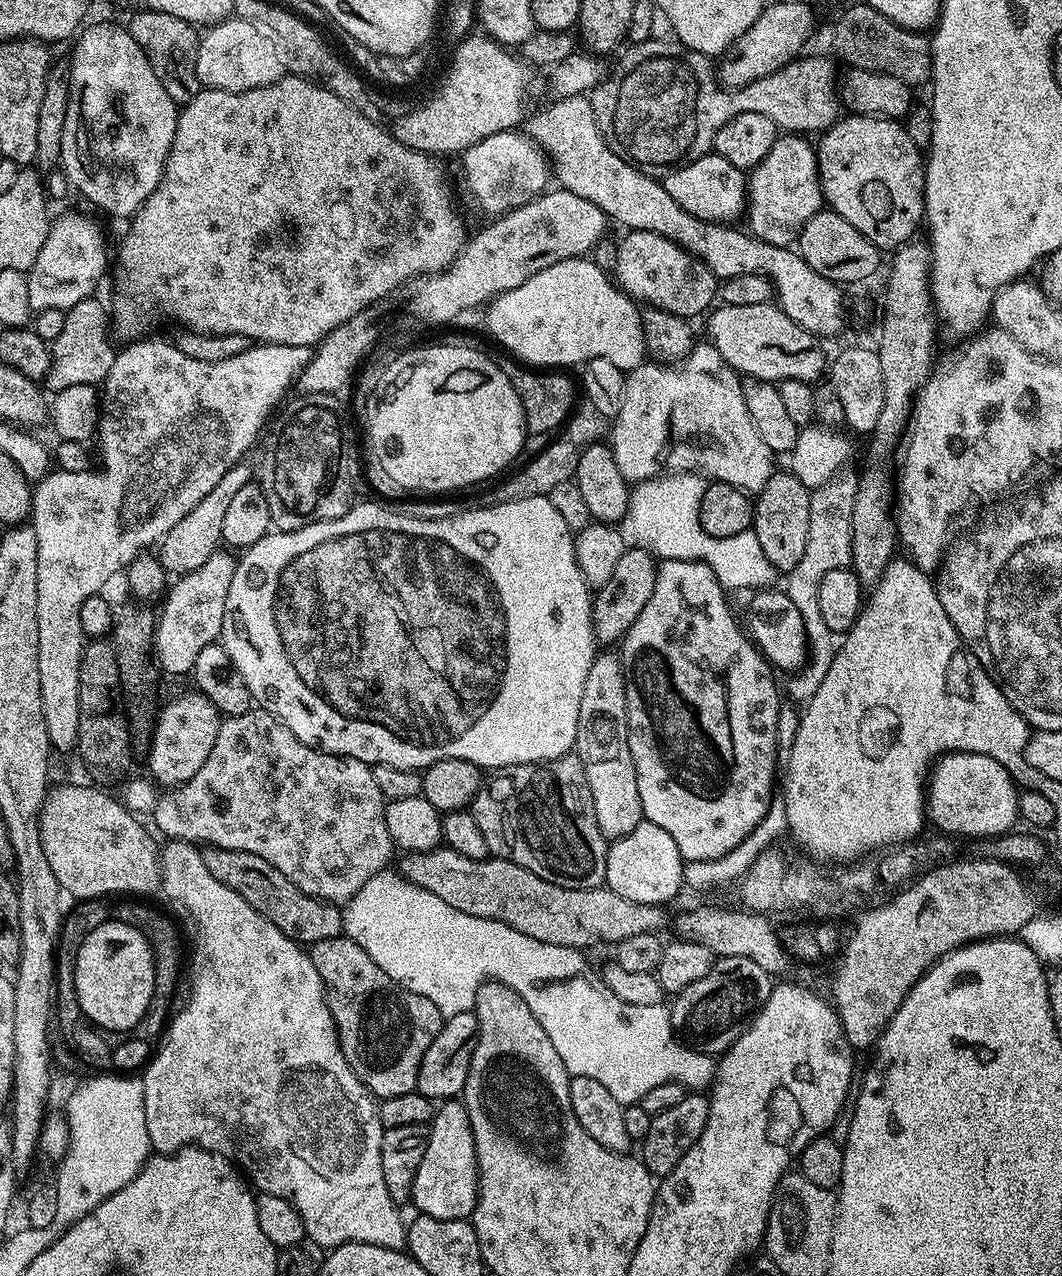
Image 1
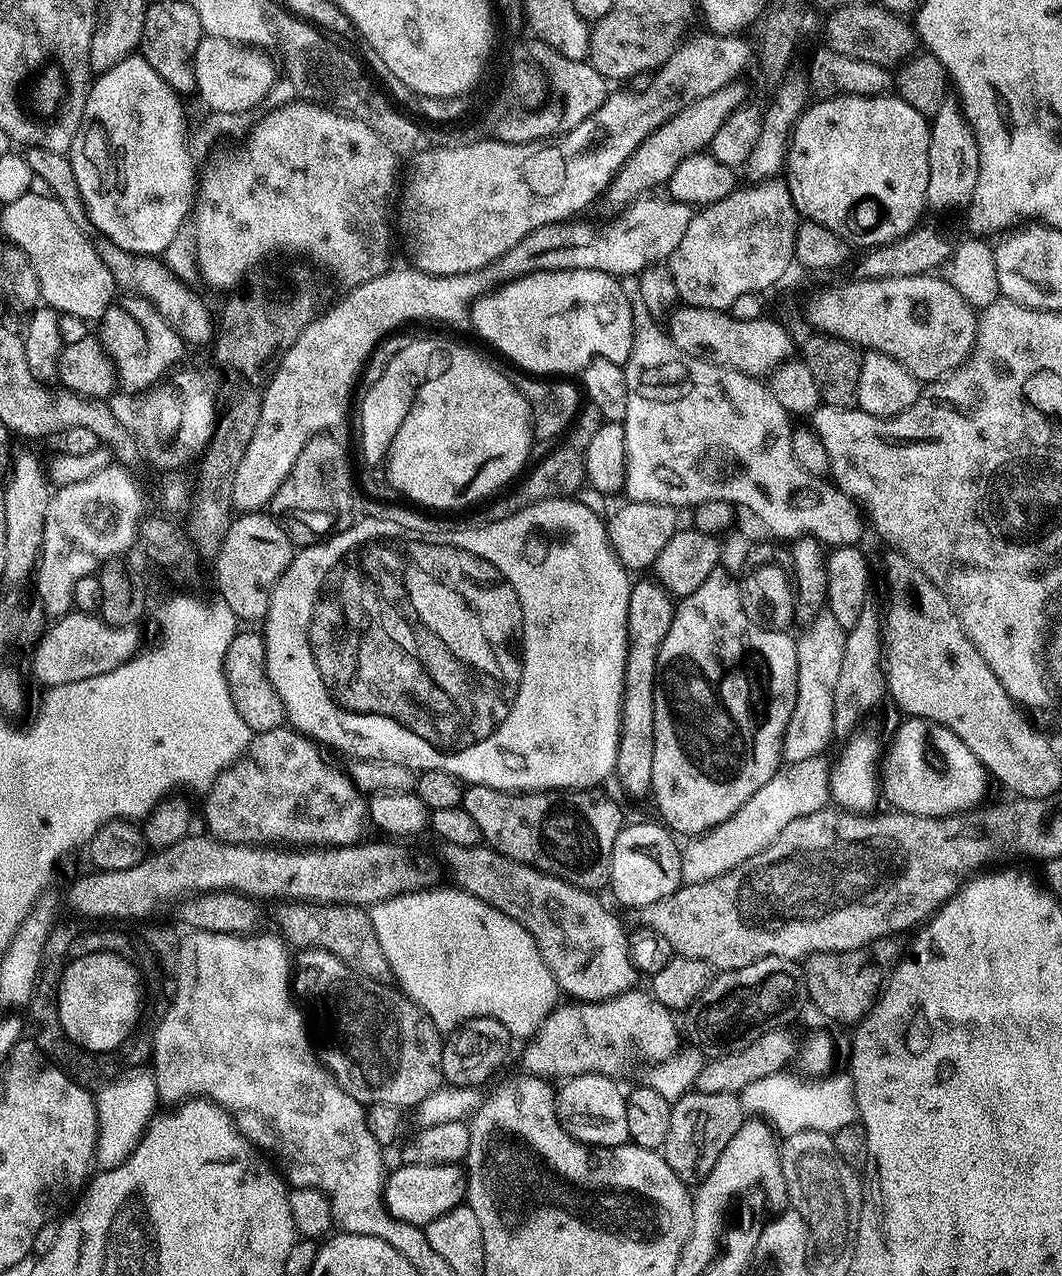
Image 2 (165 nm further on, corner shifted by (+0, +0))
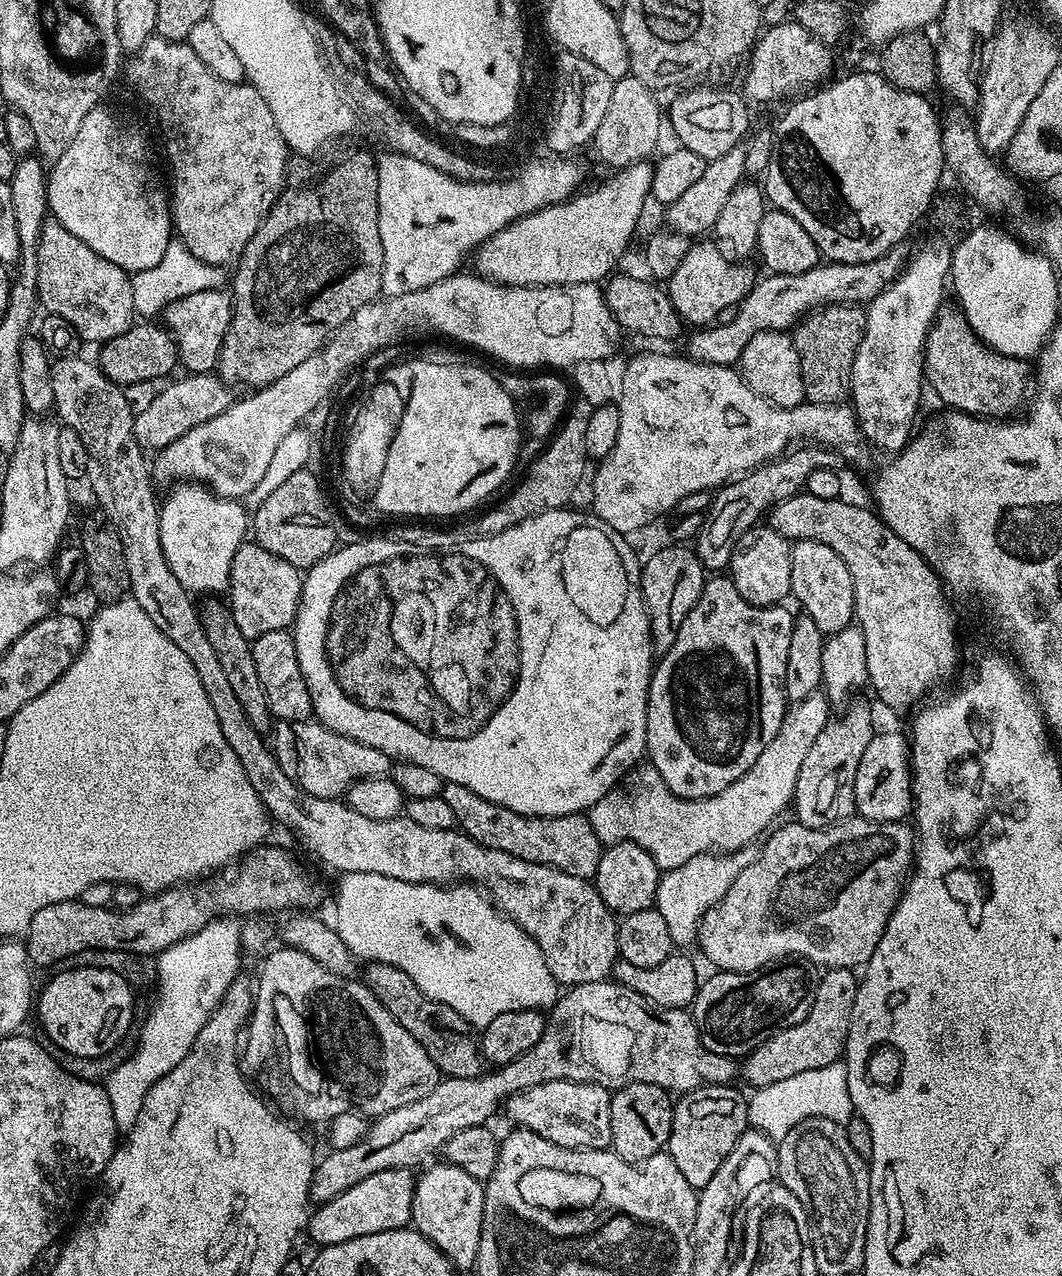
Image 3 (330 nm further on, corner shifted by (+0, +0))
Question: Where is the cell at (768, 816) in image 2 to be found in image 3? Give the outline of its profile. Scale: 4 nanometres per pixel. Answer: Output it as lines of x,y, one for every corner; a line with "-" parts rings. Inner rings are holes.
751,847
723,854
704,852
690,858
690,862
682,862
682,866
667,869
661,875
654,906
670,929
673,945
697,943
702,917
724,897
730,886
734,886
734,878
738,878
738,874
742,874
742,870
755,860
756,852

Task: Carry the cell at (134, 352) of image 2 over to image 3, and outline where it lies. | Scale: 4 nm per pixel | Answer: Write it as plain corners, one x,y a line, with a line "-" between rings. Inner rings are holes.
223,287
210,290
198,290
198,294
186,294
186,298
178,298
178,302
168,305
162,313
163,327
167,328
176,340
176,351
181,365
188,367
189,373
211,373
215,369
222,342
226,338
226,330
232,321
232,297

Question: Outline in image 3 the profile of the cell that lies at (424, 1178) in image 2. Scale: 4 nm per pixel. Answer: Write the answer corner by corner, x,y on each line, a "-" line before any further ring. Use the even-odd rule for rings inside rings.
391,1168
370,1178
362,1178
358,1186
350,1186
338,1198
319,1205
311,1213
306,1232
312,1235
316,1246
350,1242
350,1238
362,1238
366,1234
382,1234
386,1230
406,1228
412,1222
412,1203
416,1189
416,1176
407,1168

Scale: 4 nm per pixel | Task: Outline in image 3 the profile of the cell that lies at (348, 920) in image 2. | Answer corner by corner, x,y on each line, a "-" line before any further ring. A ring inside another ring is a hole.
371,961
362,978
367,987
390,1011
394,1020
404,1030
409,1031
427,1054
447,1077
472,1078
483,1075
486,1064
479,1054
479,1037
471,1024
468,1024
456,1010
444,1003
434,1002
419,990
418,984
401,968
389,963

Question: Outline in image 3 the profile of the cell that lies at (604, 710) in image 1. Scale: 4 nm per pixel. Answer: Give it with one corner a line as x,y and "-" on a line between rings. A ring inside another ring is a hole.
672,546
676,548
660,548
647,561
643,561
640,570
640,585
644,595
644,605
650,618
650,634
652,646
657,653
663,654
674,646
678,638
678,630
682,622
686,622
686,614
694,610
694,602
704,589
706,569
695,551
688,546

